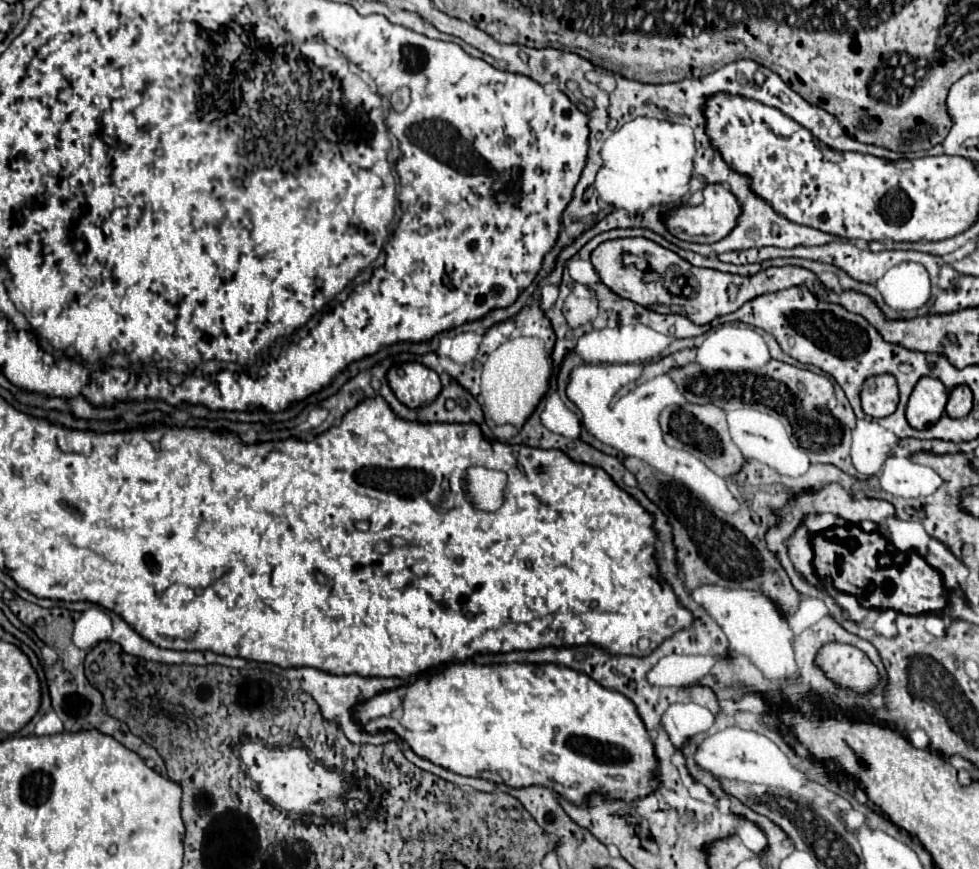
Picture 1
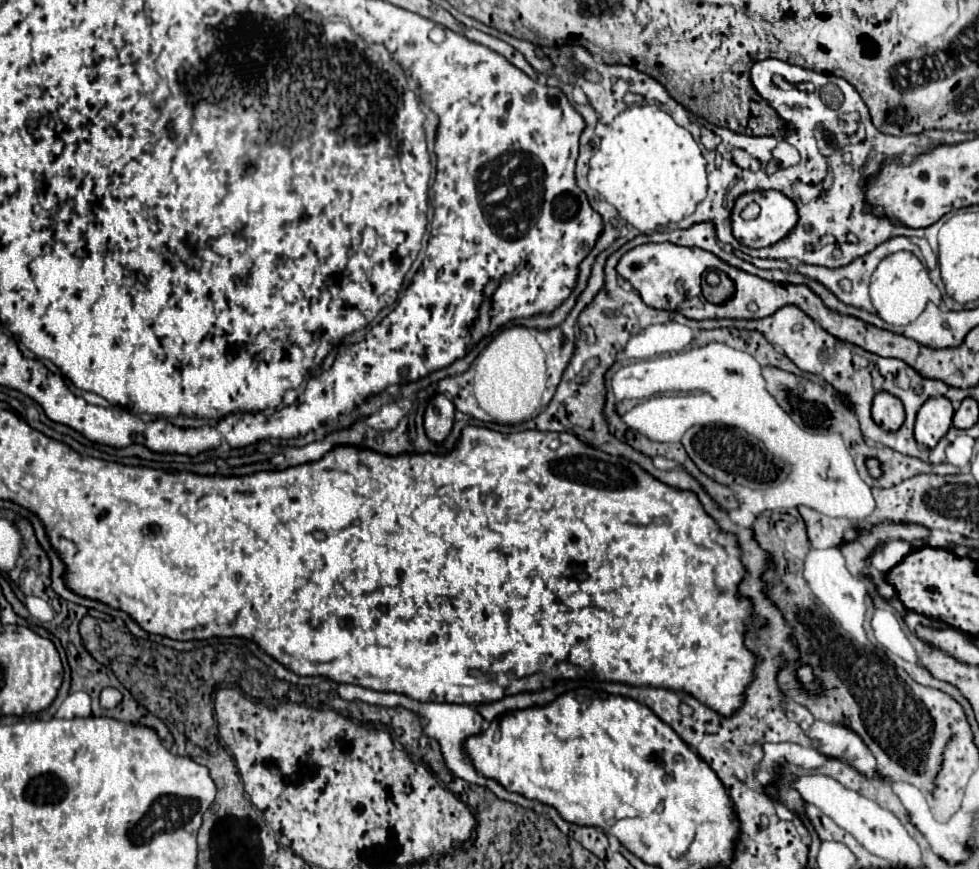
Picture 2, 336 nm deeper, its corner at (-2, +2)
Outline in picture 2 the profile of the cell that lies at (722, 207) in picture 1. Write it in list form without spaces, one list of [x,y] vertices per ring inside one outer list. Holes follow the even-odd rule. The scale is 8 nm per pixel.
[[[759,190],[759,192],[749,192],[749,194],[743,194],[737,202],[735,202],[735,208],[733,208],[733,236],[749,246],[749,248],[765,248],[765,246],[771,246],[771,244],[777,244],[779,240],[783,240],[799,222],[799,214],[797,214],[797,206],[791,198],[787,198],[785,194],[777,192],[777,190]],[[751,202],[759,204],[761,206],[761,214],[757,220],[745,220],[741,216],[741,212],[745,210],[745,206],[749,206]]]

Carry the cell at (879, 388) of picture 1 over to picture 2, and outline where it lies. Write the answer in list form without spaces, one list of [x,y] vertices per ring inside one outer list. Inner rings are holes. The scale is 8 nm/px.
[[[879,392],[879,396],[875,396],[873,400],[873,420],[887,432],[899,430],[905,420],[901,400],[891,396],[889,392]]]

